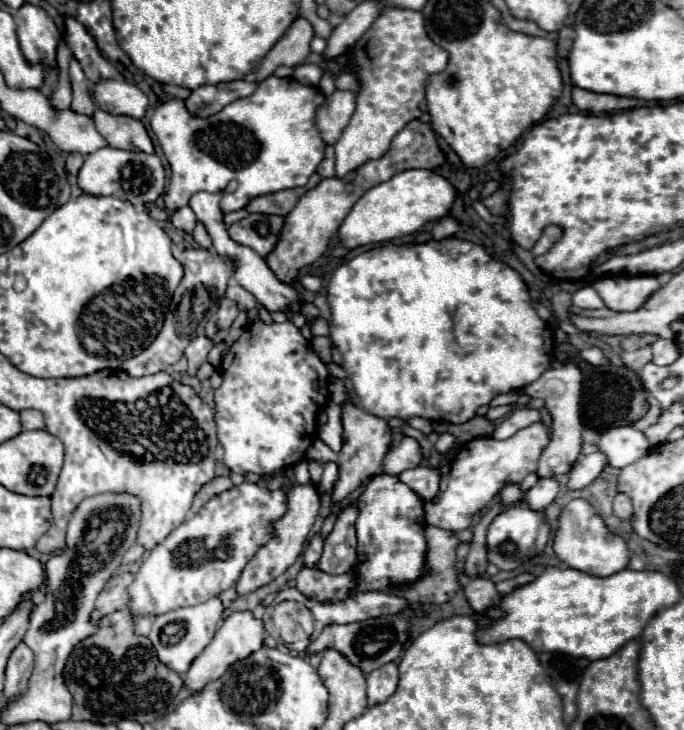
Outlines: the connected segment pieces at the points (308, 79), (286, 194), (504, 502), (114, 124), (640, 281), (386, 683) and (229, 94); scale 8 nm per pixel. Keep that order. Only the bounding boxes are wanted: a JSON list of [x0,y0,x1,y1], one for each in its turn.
[[293,64,323,86],[247,174,321,216],[501,484,521,506],[93,110,153,154],[591,276,661,312],[367,662,397,706],[185,80,257,118]]

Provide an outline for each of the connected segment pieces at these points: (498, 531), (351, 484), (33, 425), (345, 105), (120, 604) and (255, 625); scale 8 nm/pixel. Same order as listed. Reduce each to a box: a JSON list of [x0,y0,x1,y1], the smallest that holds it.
[[487,506,551,570],[307,402,391,504],[19,410,45,430],[315,92,355,144],[91,572,133,620],[183,612,265,692]]

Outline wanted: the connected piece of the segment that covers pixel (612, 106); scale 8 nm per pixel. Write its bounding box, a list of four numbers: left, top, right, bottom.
[573,88,639,114]

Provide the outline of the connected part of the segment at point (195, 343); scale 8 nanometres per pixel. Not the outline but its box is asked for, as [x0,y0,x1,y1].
[185,336,213,374]

